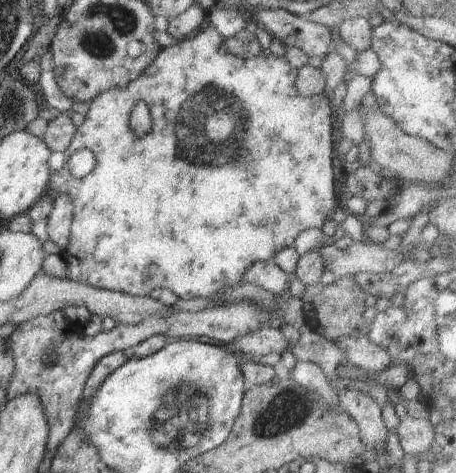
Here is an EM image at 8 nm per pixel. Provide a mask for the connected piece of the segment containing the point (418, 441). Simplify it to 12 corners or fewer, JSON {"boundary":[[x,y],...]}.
{"boundary":[[407,415],[394,430],[404,455],[425,457],[429,420]]}

